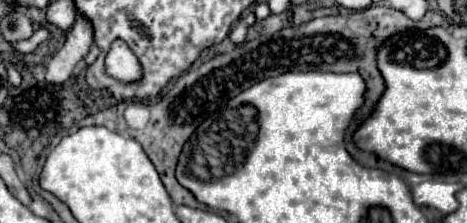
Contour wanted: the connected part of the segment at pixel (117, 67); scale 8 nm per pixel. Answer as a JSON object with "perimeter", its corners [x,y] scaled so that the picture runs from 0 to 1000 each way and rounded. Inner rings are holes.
{"perimeter":[[[248,175],[240,193],[227,251],[225,305],[231,336],[263,368],[263,377],[298,368],[306,341],[293,251],[281,233],[272,188],[263,188],[259,175]]]}

